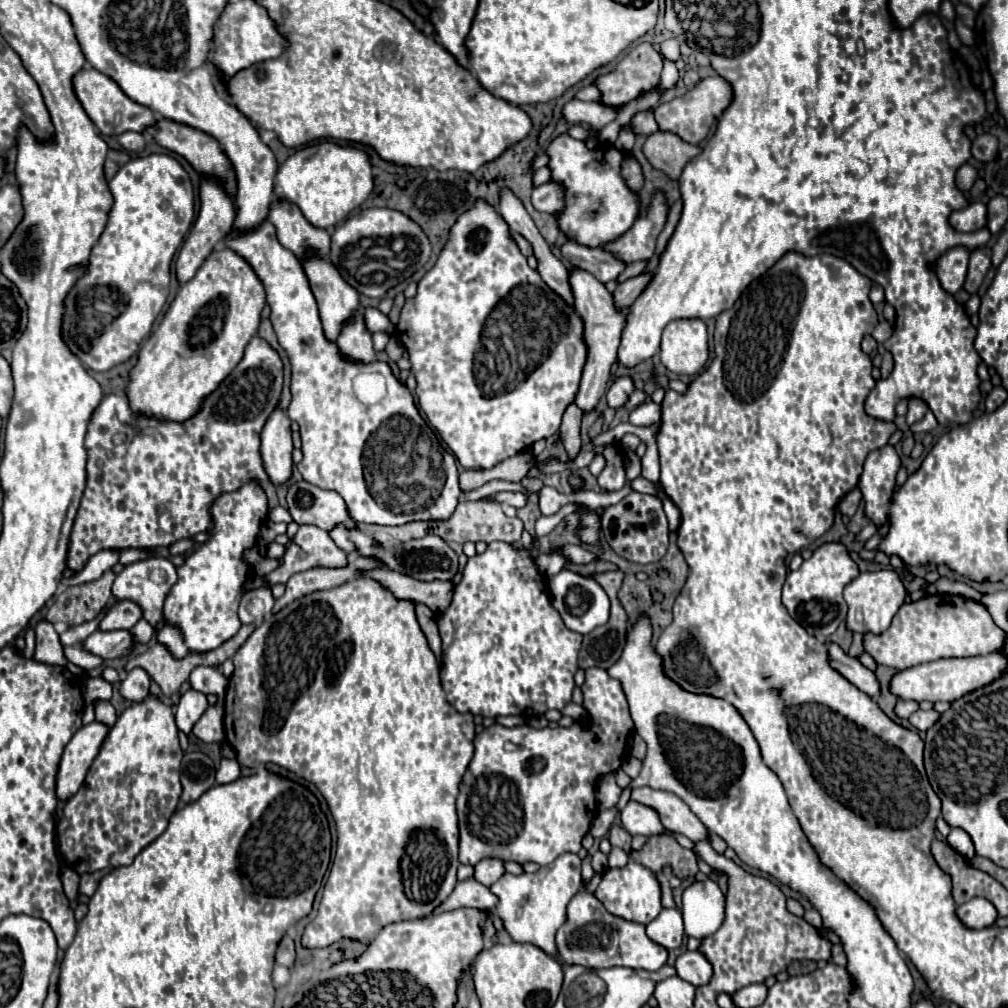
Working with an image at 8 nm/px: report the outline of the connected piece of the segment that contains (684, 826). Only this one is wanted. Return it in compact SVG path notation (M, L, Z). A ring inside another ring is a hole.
M644 786L644 788L634 788L632 790L632 800L654 808L660 814L660 820L666 826L666 830L676 832L676 834L684 834L692 842L708 842L706 826L672 792L652 790L652 788Z

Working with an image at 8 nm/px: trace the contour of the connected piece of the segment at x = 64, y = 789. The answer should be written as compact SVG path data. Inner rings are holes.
M96 720L92 724L82 726L72 736L68 746L64 748L56 778L56 794L60 800L66 800L78 792L86 778L86 772L90 770L90 764L100 752L106 732L110 732L110 728Z

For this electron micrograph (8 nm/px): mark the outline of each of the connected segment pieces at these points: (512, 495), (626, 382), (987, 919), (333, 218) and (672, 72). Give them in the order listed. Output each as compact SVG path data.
M498 492L498 494L492 494L488 496L486 500L492 500L492 502L502 502L502 504L510 504L514 508L522 508L526 504L526 496L522 492Z
M628 376L616 378L616 380L610 384L608 392L606 392L608 406L610 406L610 408L620 408L620 406L628 400L628 396L632 394L632 390L634 390L634 384L632 384L632 380L630 380Z
M972 898L970 902L960 904L956 908L956 914L960 922L972 930L988 928L996 922L996 908L986 898Z
M332 140L314 142L296 150L278 170L274 192L280 198L294 202L306 220L318 228L330 228L346 220L374 188L374 174L370 156L354 146L340 146Z
M664 60L662 80L660 80L658 88L660 90L668 90L668 88L672 88L676 84L676 80L678 80L678 68L676 68L676 64L672 60Z

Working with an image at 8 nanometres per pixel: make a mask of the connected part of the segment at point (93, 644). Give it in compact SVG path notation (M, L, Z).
M114 630L114 632L94 632L84 642L82 648L108 660L108 658L122 658L128 656L136 646L134 636L130 630Z

